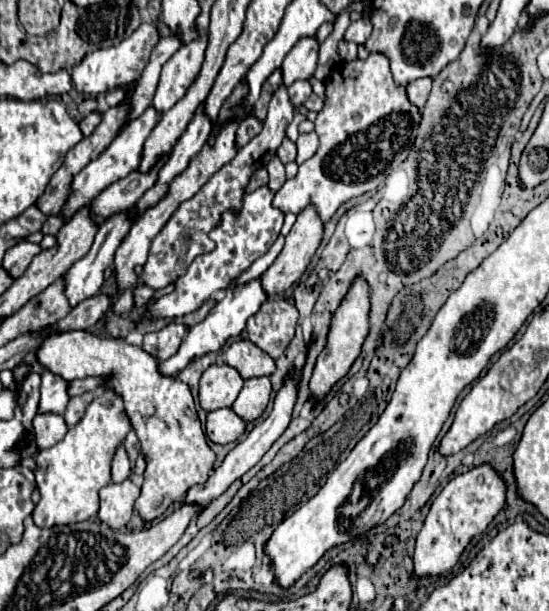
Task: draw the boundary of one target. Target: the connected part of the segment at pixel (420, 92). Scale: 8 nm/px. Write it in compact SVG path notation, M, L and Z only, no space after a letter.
M426 77L426 79L418 79L418 81L414 81L414 83L410 83L410 85L406 87L406 93L408 93L410 103L414 103L418 109L422 109L424 103L426 103L426 99L428 99L430 83L432 83L432 79Z

